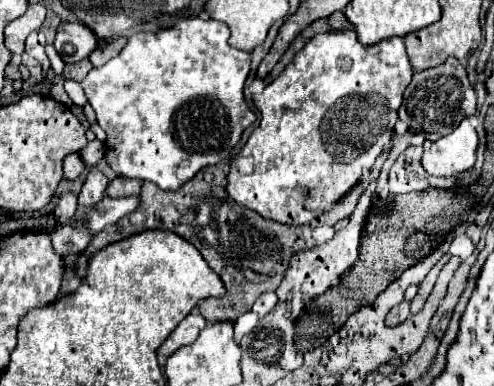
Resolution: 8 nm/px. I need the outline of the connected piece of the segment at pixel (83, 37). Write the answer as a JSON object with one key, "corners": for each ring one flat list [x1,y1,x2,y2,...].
{"corners":[[61,22,57,28,55,36,55,50,63,58,63,62,79,62,87,58,95,46,97,46,97,36,91,28,79,22]]}

